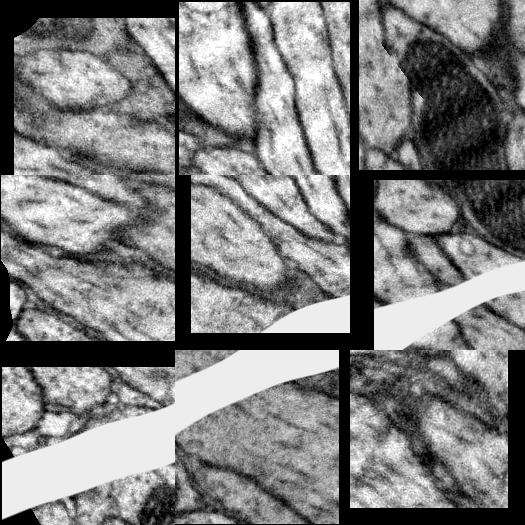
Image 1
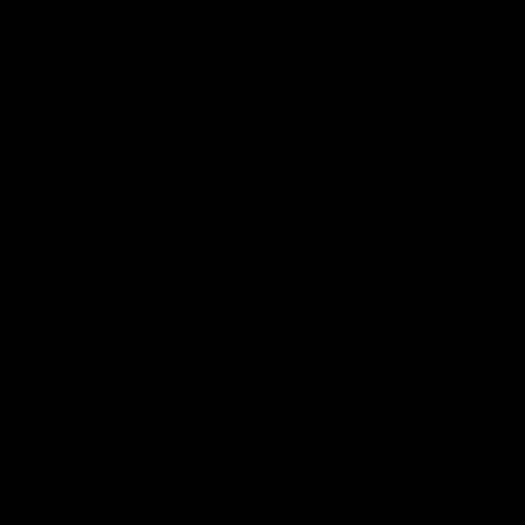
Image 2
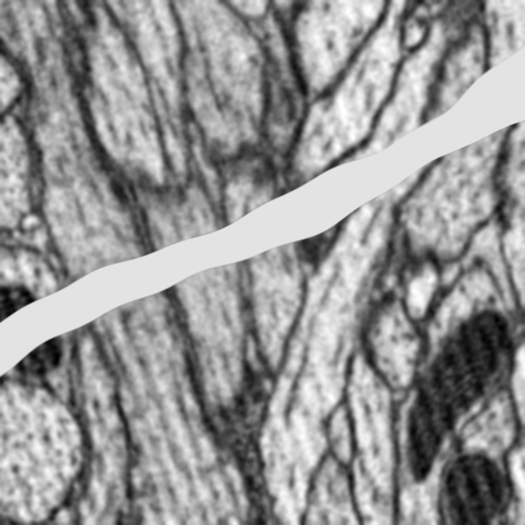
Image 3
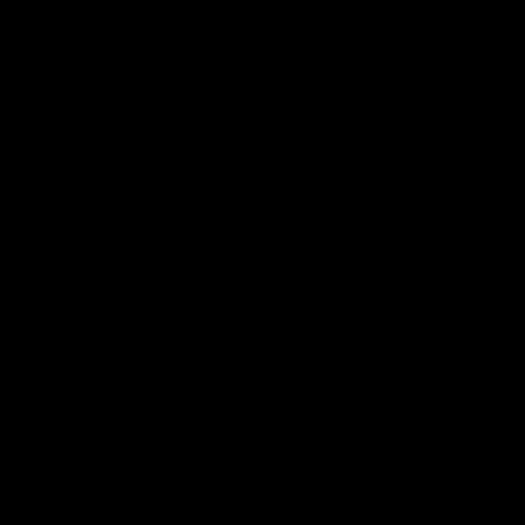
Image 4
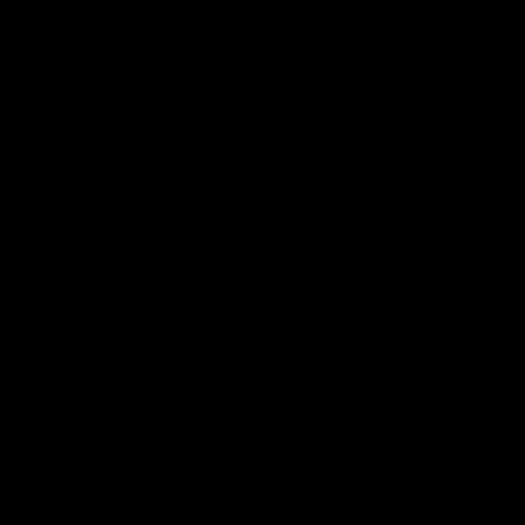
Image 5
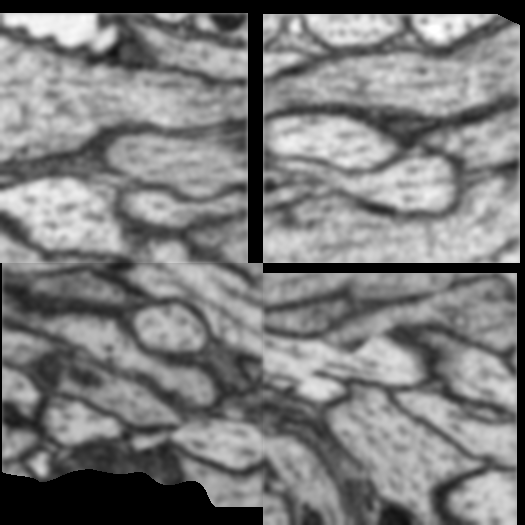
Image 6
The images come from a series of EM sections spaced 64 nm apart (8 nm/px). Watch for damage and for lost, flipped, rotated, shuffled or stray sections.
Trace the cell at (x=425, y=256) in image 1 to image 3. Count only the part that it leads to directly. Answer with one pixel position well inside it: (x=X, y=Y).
(x=340, y=430)

